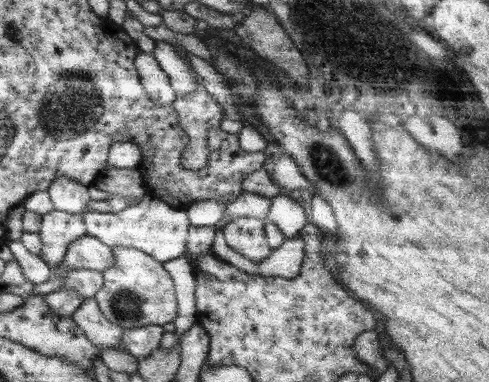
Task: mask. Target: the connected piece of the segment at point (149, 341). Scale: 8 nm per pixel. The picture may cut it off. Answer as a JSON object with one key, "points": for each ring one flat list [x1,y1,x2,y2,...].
{"points":[[95,296,86,298,80,307,71,315,76,325,86,334,86,339,92,343,94,347,101,349,118,349,118,351,126,351,134,357,134,359,146,359,148,355,160,346,162,336,165,334,164,328,157,325,149,325,137,327,134,329,124,329,116,324,110,323,101,312]]}

